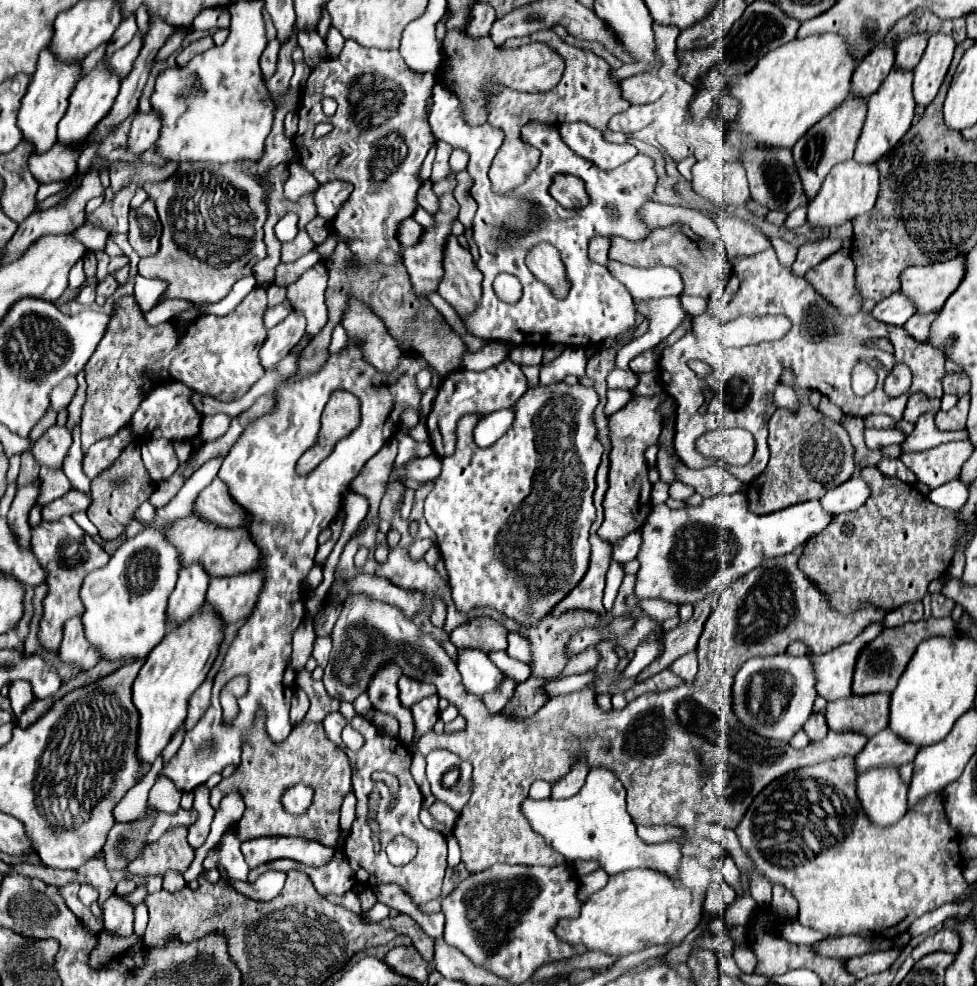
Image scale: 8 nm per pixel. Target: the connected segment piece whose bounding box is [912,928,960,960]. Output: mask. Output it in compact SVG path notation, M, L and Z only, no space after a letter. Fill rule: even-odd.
M942 928L942 930L938 930L936 934L932 934L932 936L928 936L926 940L922 940L922 942L912 950L912 958L914 958L914 960L920 960L922 956L926 956L926 954L930 954L930 952L938 952L938 950L956 954L958 948L960 948L960 938L958 938L958 934L952 932L952 930L948 930L948 928Z

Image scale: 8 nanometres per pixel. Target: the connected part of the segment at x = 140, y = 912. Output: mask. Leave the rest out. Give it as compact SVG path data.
M142 902L142 904L138 904L138 906L134 908L134 912L136 912L134 932L136 932L136 936L142 940L142 938L144 938L144 934L146 934L146 926L148 926L148 910L146 910L144 902Z

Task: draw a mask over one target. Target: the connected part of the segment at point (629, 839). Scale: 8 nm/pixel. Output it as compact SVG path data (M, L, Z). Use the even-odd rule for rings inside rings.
M592 768L586 776L584 788L566 800L534 800L526 798L522 802L522 814L528 816L530 826L546 838L548 846L560 852L566 860L596 860L608 874L616 874L630 868L646 868L668 874L670 878L678 876L680 870L680 844L662 842L646 844L636 836L636 826L626 812L626 790L616 774L608 768Z

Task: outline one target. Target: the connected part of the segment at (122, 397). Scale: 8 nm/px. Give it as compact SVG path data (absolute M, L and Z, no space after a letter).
M254 288L238 306L226 316L216 314L202 314L196 318L196 322L190 322L188 326L180 326L178 322L168 320L158 326L148 326L142 308L138 306L134 296L122 296L112 304L112 314L108 322L108 330L104 332L104 338L100 340L98 348L94 350L92 358L84 366L88 390L86 390L86 404L82 410L82 450L86 452L88 446L102 438L114 436L136 412L140 402L146 398L148 392L152 392L156 386L164 384L166 378L184 382L194 392L200 392L204 396L212 396L220 402L232 402L242 398L262 376L264 368L260 366L260 346L266 338L266 326L264 326L264 312L266 312L266 290Z

